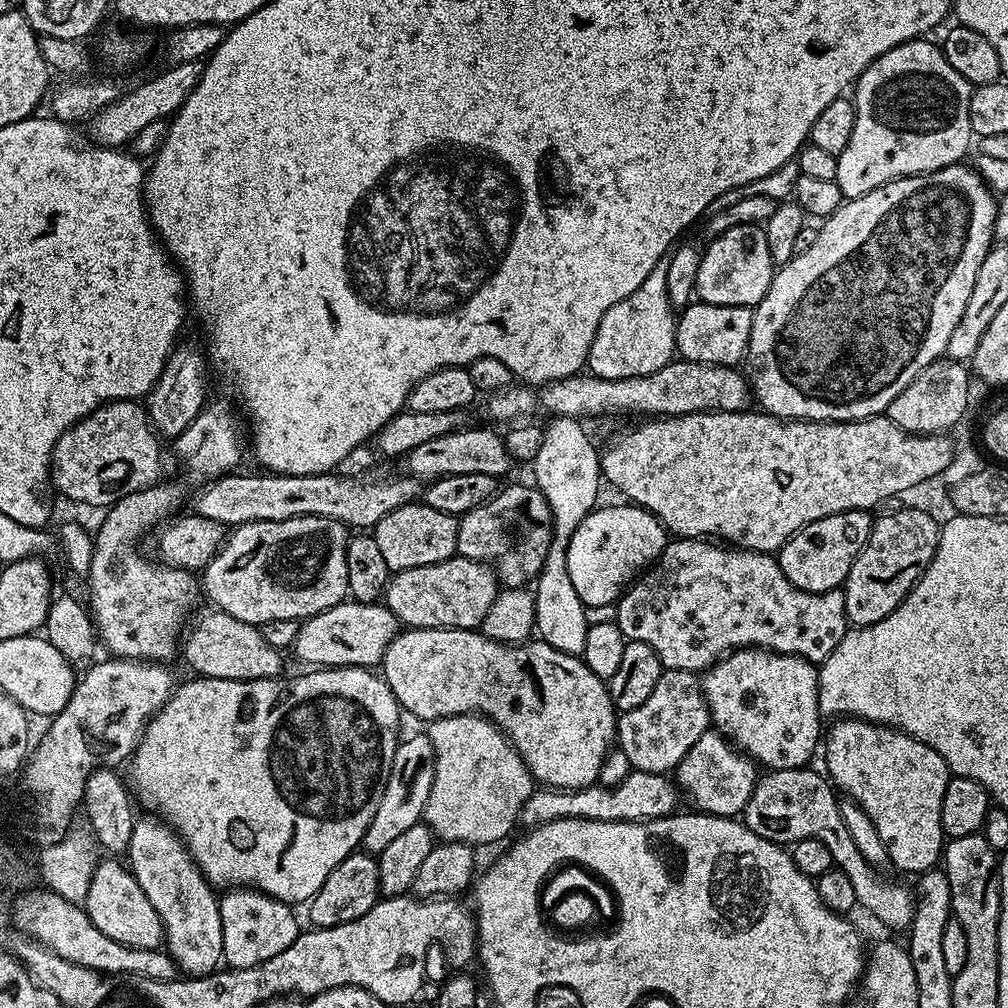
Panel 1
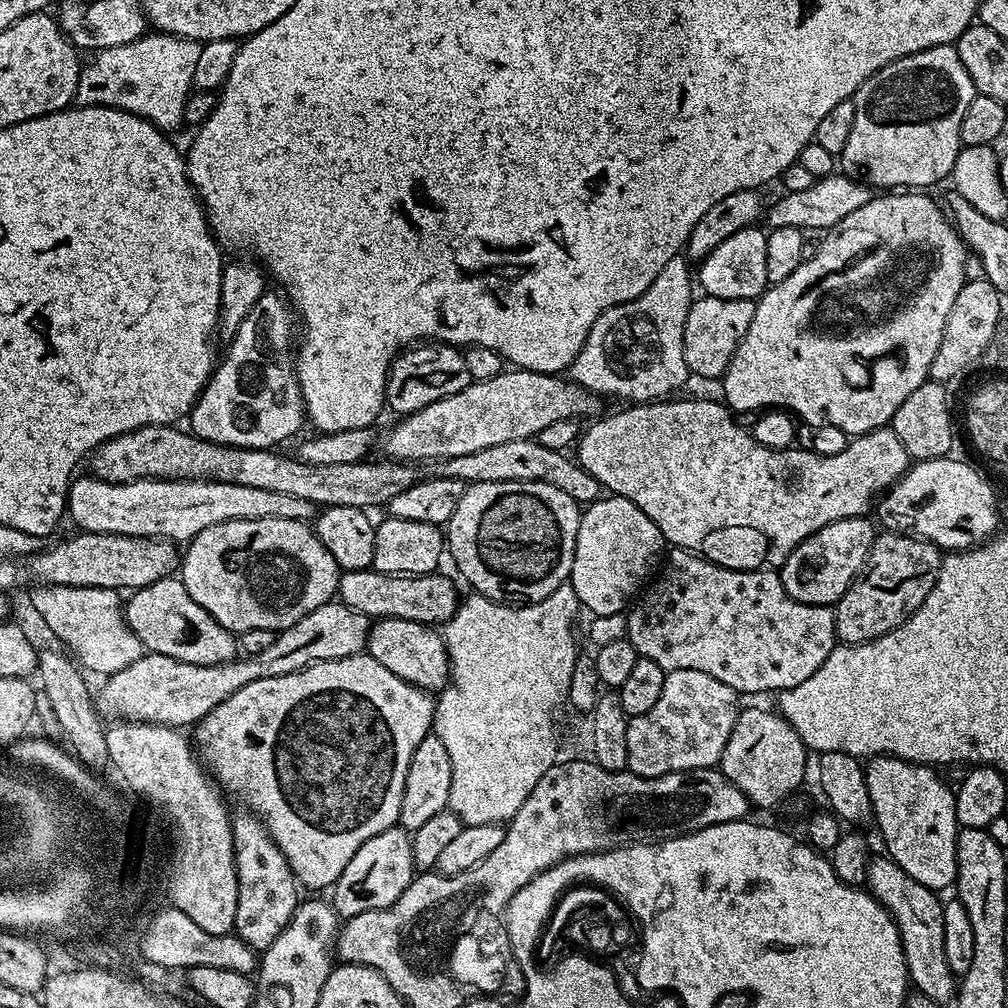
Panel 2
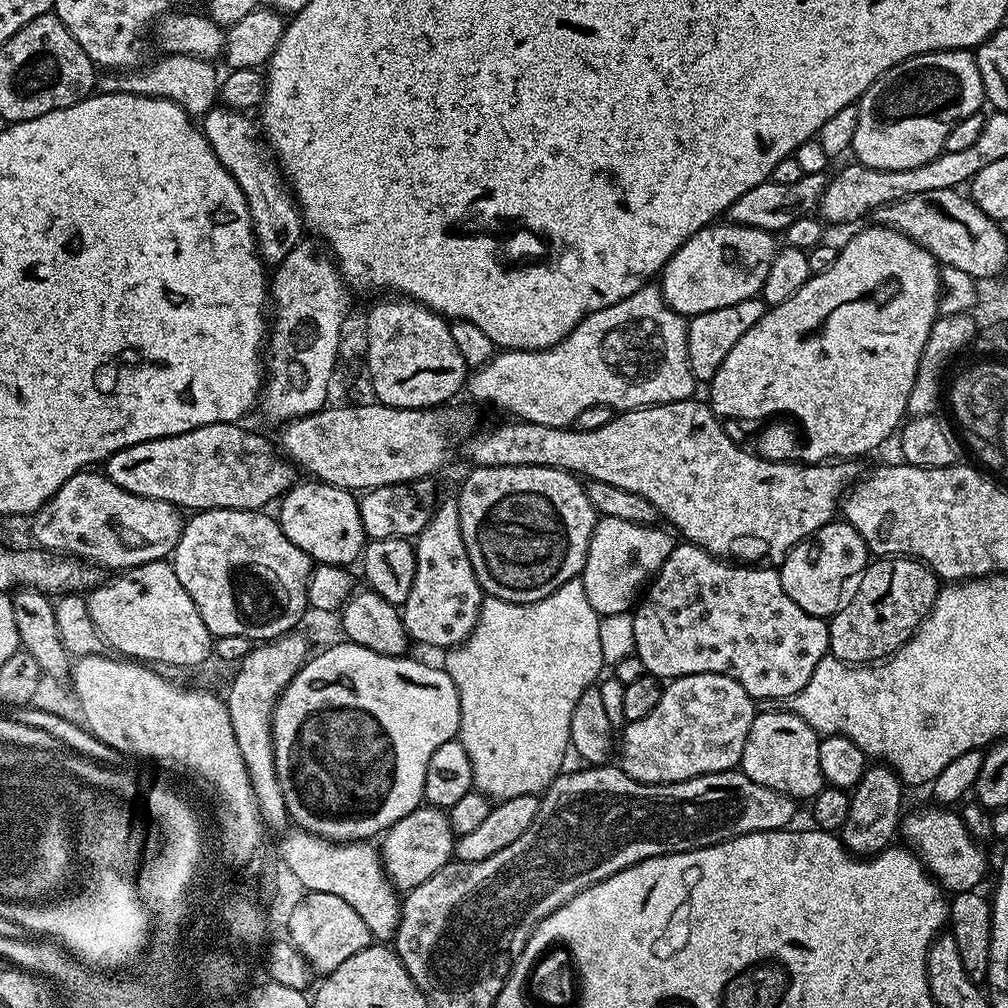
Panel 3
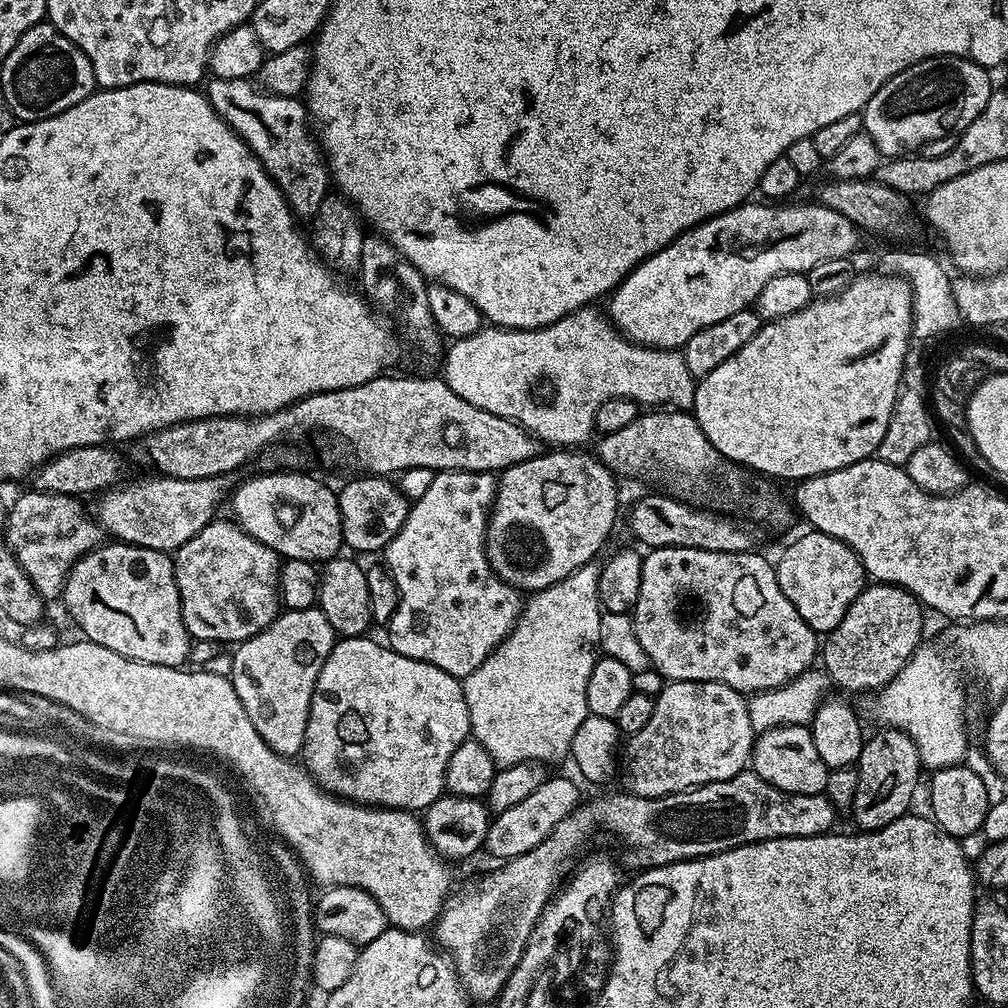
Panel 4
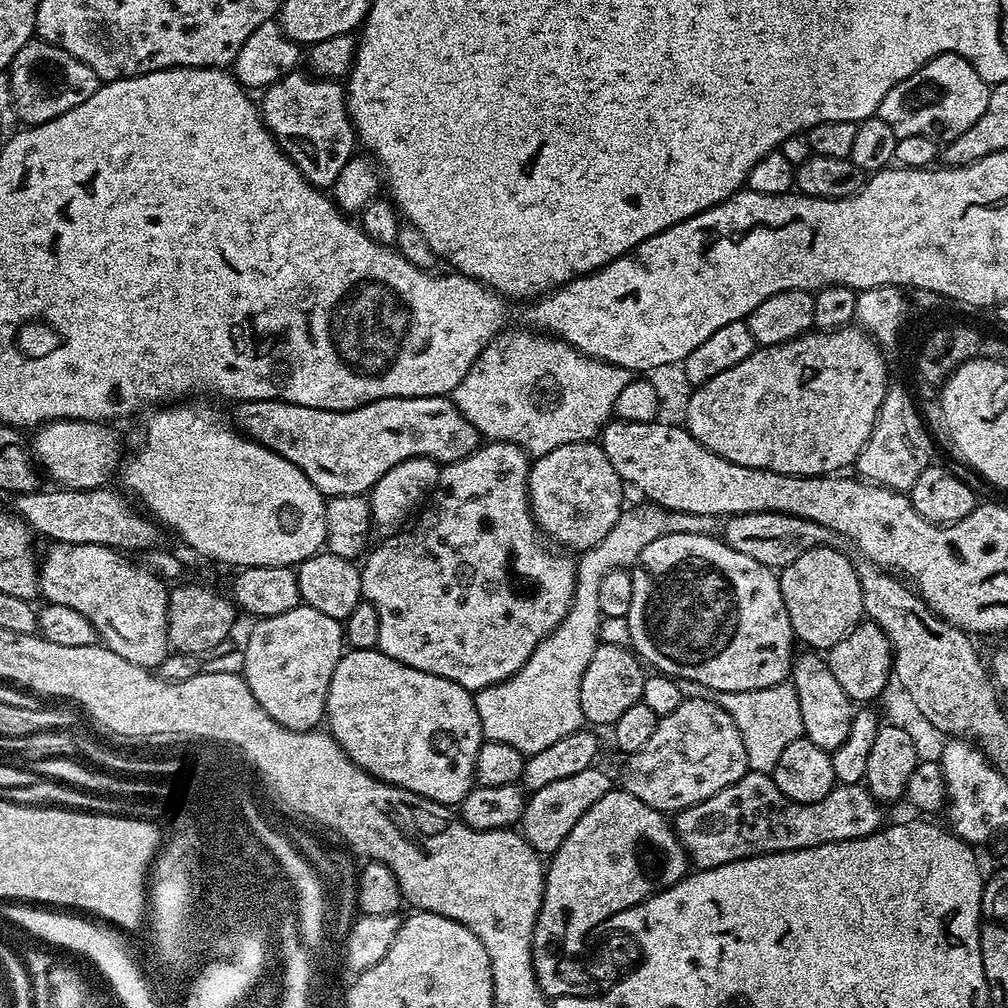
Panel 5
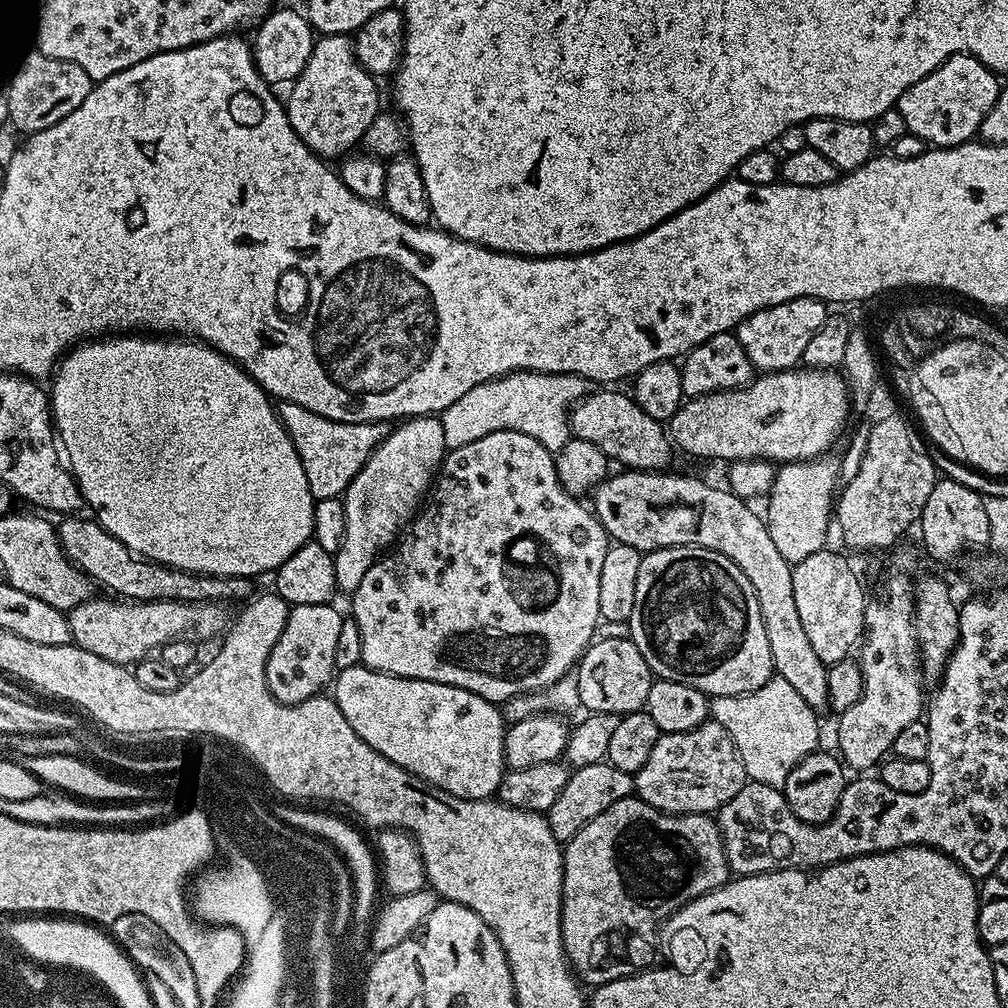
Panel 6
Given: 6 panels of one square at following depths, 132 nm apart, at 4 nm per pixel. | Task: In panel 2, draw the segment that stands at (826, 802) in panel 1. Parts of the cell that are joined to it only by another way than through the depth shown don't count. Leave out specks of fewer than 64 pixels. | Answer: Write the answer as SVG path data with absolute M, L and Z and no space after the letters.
M887 854L873 855L868 862L867 891L892 915L902 938L902 954L906 958L911 987L919 995L930 998L938 1006L951 1005L958 991L958 978L946 962L946 949L942 939L941 897L933 889L914 882Z

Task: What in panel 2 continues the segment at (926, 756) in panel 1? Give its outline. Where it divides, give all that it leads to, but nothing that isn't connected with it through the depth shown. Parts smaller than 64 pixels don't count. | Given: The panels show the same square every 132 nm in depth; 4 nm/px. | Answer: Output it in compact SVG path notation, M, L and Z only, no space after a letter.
M873 756L864 769L866 790L870 790L874 824L880 827L884 839L883 851L892 857L894 863L902 866L914 882L933 890L951 889L956 883L956 793L939 776L935 767L927 764L912 764L909 760L899 760L897 756Z

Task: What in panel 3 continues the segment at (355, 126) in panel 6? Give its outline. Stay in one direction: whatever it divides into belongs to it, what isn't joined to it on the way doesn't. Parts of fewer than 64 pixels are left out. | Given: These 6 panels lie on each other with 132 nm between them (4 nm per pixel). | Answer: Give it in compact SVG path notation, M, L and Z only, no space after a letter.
M214 106L202 117L202 131L214 154L238 182L246 198L260 259L265 265L275 266L300 243L306 225L296 197L284 173L280 171L280 165L274 159L259 123L253 117L251 120L250 116L238 109Z

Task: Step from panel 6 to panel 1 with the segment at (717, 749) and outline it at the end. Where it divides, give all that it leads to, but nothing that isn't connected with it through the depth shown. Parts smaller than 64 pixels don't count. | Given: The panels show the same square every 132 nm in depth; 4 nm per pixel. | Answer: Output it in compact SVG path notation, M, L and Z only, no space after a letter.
M665 668L658 678L658 686L654 686L650 698L642 702L642 706L634 706L634 710L619 713L616 721L616 740L618 746L630 758L633 769L637 772L671 773L686 758L686 754L704 732L709 731L710 717L708 703L704 697L704 685L701 677L695 672Z

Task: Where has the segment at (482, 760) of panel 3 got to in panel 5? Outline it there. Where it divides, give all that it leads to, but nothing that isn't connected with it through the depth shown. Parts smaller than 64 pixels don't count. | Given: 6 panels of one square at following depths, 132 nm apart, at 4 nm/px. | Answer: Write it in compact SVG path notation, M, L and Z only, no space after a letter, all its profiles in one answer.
M640 502L633 512L628 511L621 511L618 522L610 526L602 542L579 553L576 585L566 618L562 618L560 625L536 647L534 654L530 654L528 661L513 676L475 693L478 722L485 740L514 746L514 750L529 757L538 754L538 750L546 750L546 746L554 746L558 738L566 738L566 734L574 734L585 727L580 687L582 674L586 674L586 666L590 658L594 658L596 645L601 643L598 590L602 587L602 578L614 568L631 569L650 542L678 531L677 513L661 504Z

